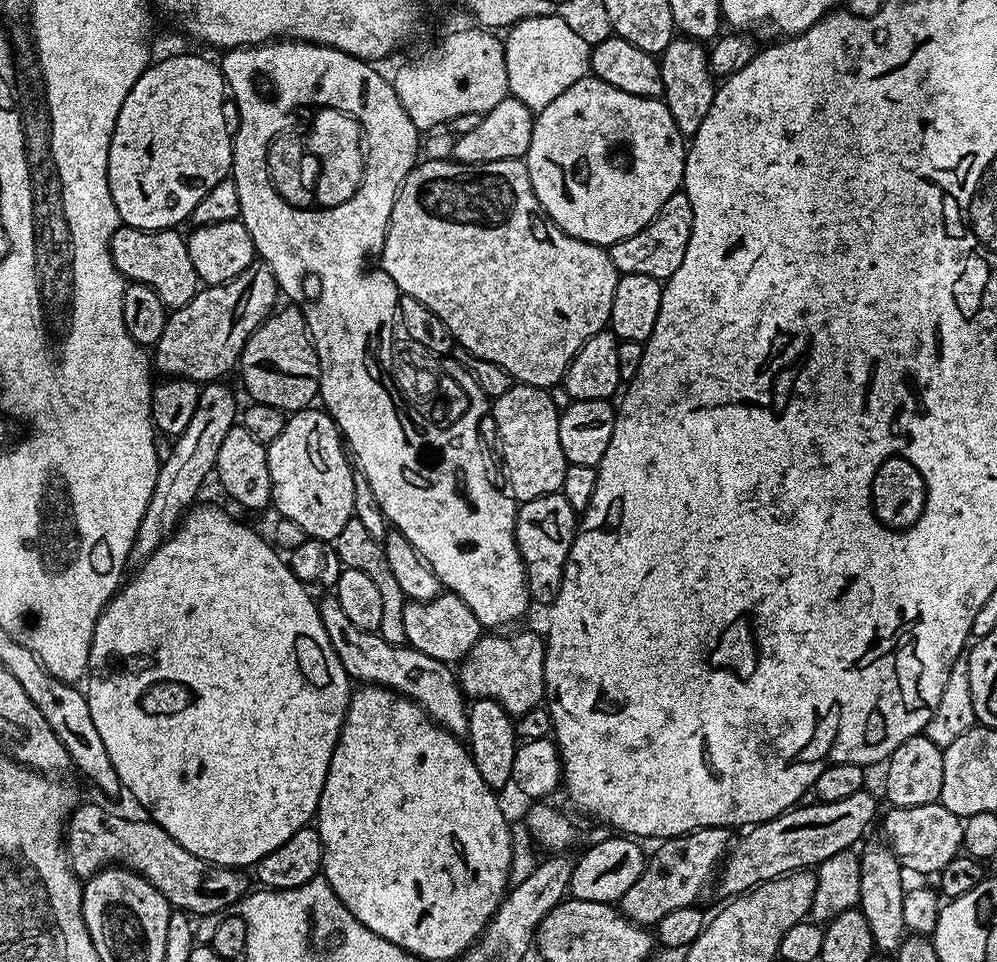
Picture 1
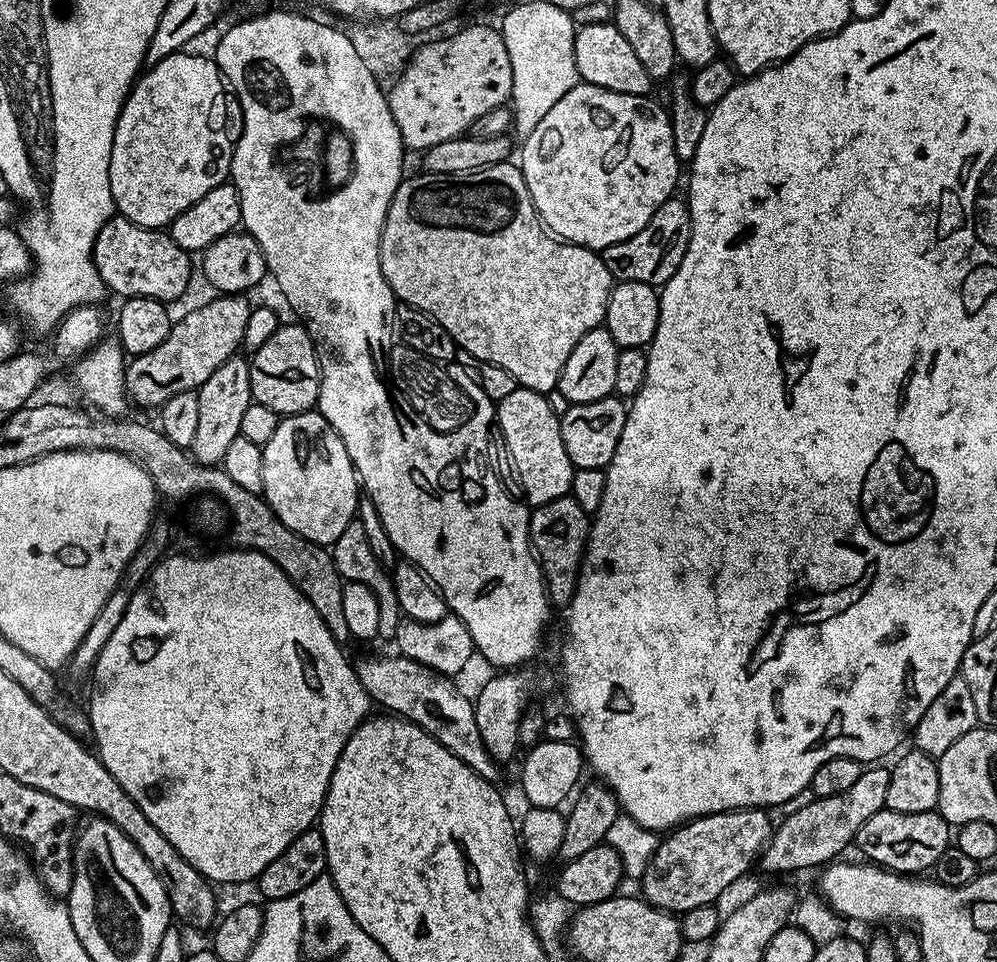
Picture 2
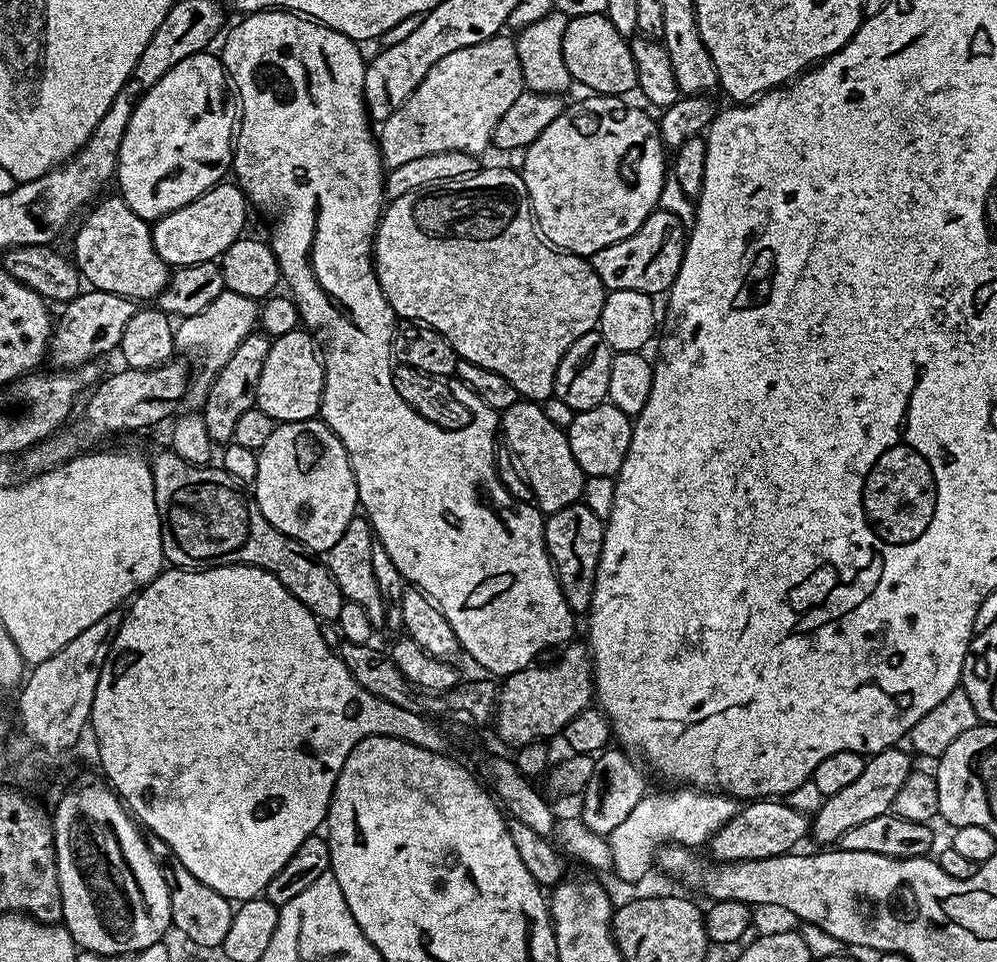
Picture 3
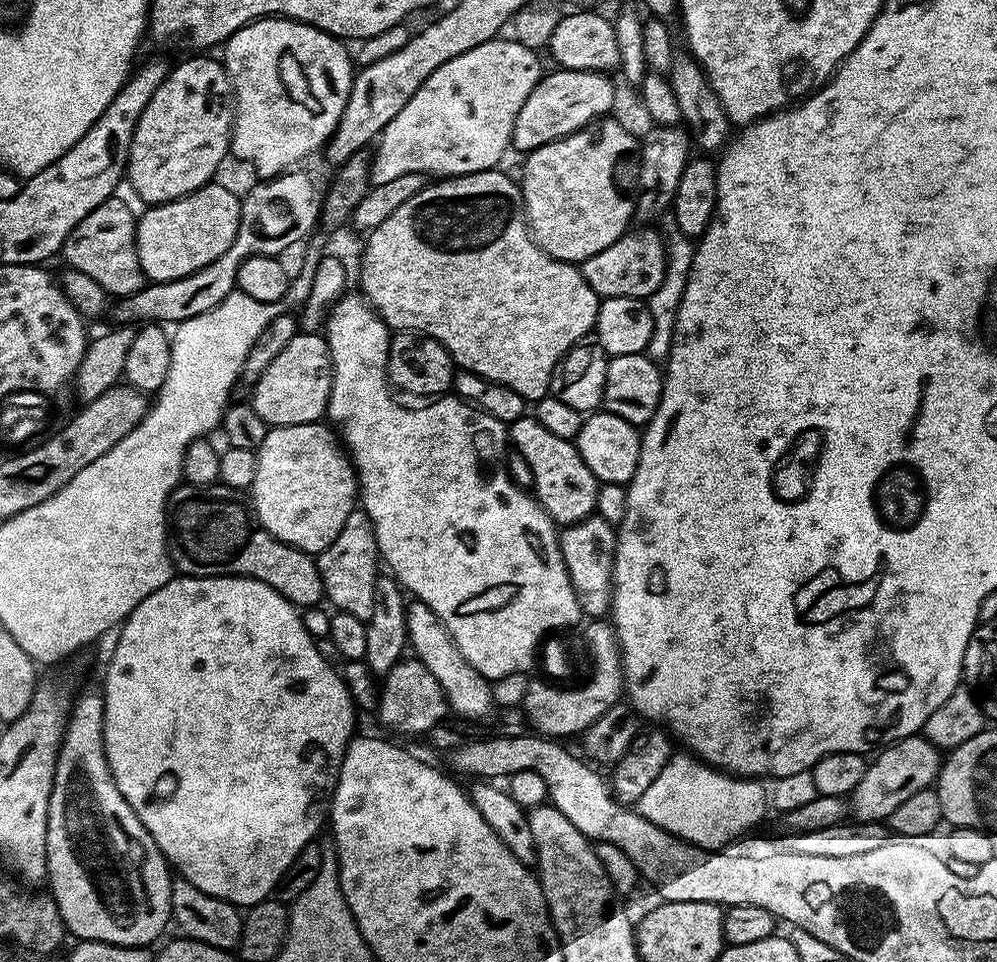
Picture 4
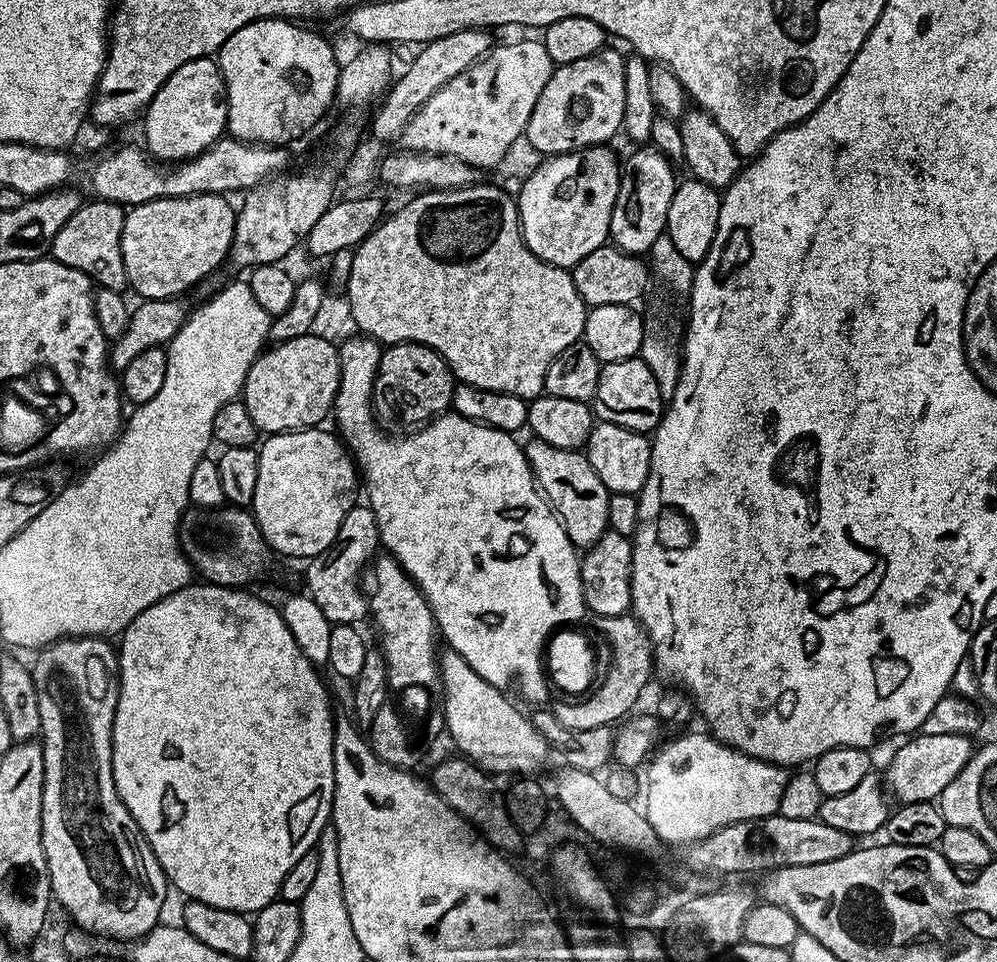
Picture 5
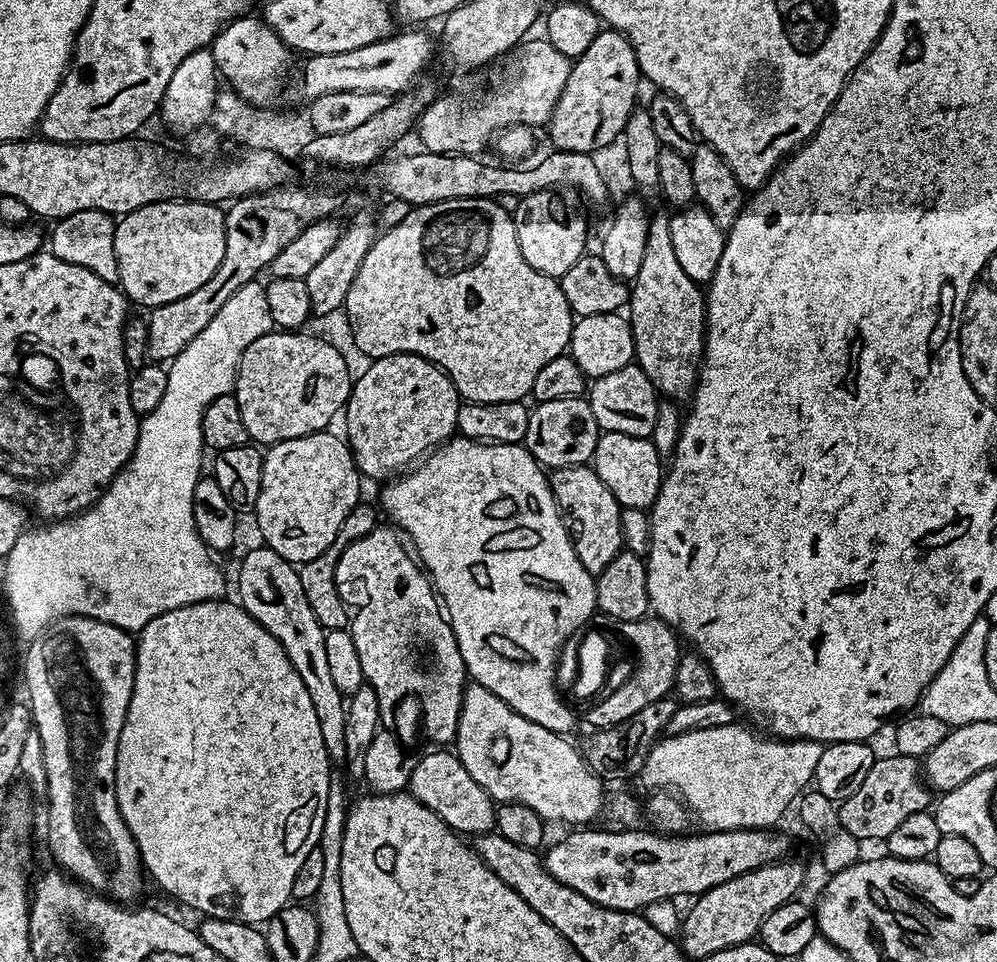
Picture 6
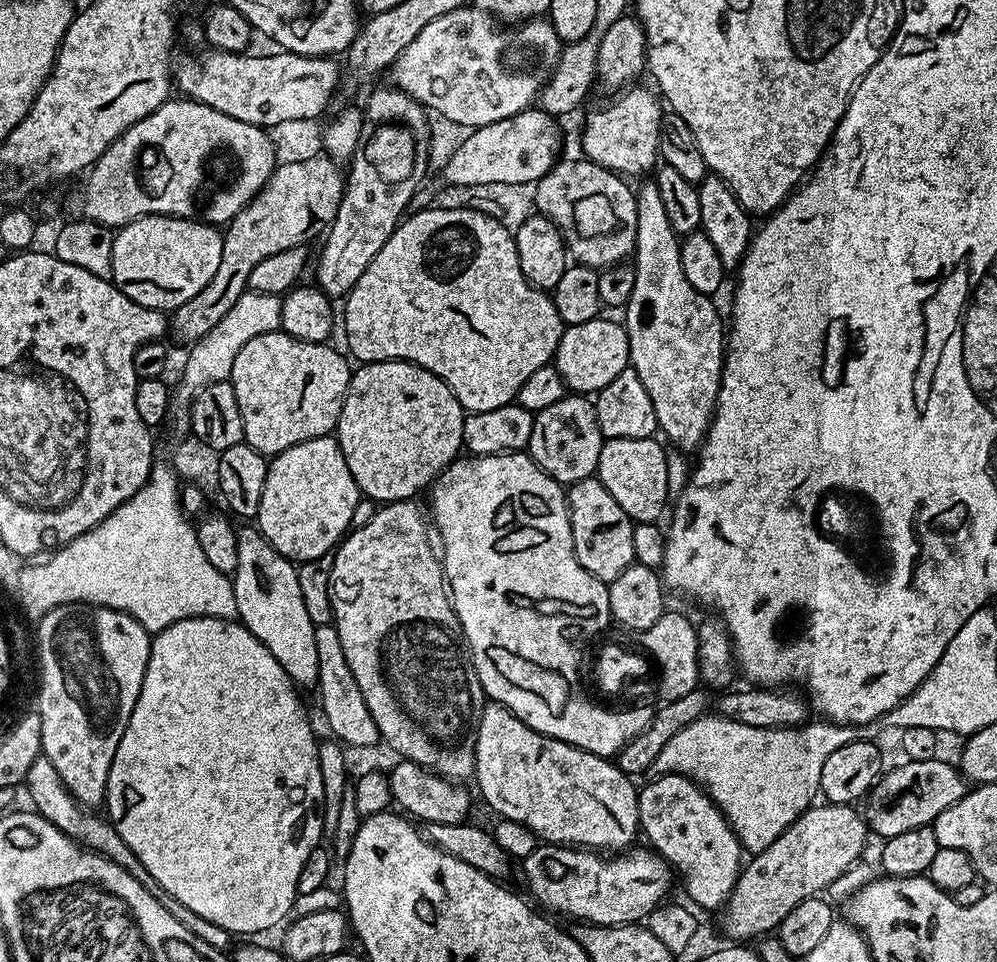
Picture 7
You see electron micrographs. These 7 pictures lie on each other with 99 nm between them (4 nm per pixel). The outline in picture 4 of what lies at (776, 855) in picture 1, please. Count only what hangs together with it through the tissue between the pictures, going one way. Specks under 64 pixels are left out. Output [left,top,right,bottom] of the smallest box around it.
[850,734,942,824]

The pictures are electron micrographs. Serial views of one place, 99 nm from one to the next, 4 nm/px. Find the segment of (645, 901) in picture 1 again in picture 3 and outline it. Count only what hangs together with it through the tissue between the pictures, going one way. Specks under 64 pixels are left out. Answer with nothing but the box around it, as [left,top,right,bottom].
[711,798,810,864]

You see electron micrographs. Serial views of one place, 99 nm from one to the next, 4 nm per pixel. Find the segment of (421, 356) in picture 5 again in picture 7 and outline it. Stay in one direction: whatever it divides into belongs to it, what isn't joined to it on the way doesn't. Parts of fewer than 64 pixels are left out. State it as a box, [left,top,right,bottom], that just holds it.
[334,360,464,502]

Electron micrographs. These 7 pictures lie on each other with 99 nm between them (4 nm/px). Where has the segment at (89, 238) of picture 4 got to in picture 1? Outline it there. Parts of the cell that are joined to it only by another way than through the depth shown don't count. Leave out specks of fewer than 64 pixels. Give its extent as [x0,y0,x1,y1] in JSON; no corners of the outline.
[110,226,202,310]

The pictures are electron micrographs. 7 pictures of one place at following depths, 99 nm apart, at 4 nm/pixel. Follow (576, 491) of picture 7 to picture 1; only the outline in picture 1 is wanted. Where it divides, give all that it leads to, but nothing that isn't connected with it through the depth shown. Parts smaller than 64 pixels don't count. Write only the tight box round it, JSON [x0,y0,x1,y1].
[490,382,569,502]

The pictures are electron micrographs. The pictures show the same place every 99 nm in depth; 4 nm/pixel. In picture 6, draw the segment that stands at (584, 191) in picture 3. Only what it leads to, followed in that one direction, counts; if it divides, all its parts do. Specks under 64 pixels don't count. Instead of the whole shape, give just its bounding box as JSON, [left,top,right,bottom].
[512,190,588,276]

